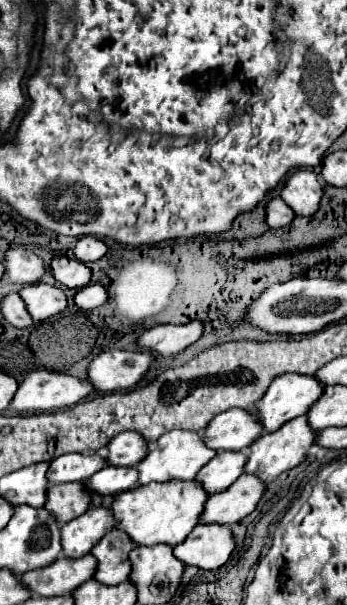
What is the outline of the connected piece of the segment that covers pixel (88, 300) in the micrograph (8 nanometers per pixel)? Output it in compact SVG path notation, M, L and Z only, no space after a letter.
M87 285L73 297L73 303L81 309L95 309L105 301L107 301L107 289L103 285Z

